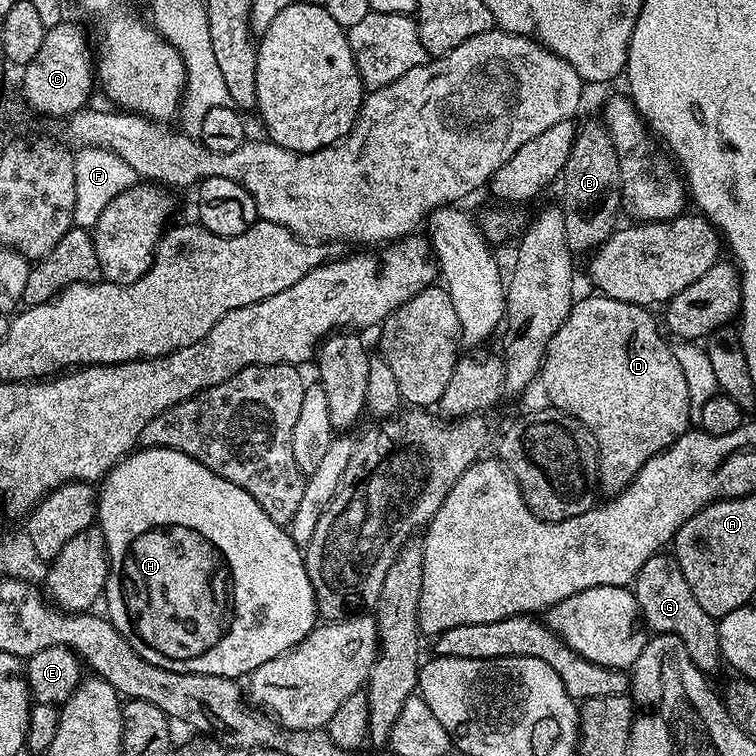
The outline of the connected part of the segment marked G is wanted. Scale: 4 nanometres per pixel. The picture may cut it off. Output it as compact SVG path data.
M657 554L648 559L638 570L634 581L636 601L644 618L644 623L653 633L674 634L682 638L694 666L706 674L713 674L722 668L720 654L720 625L717 617L706 614L702 610L698 598L694 598L694 590L690 590L690 582L686 582L686 574L677 566L675 559L668 554Z

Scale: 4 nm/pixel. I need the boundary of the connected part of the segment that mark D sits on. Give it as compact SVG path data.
M599 294L591 295L586 297L585 300L577 299L573 303L566 322L562 322L562 326L558 326L554 338L550 338L550 346L544 355L544 367L540 370L539 379L542 381L542 384L544 380L544 392L548 395L547 403L551 407L557 408L560 412L565 412L574 418L578 418L578 422L582 422L590 430L590 434L594 434L596 451L600 454L599 487L603 491L605 488L606 491L610 492L608 494L619 494L632 483L632 479L638 474L638 470L642 470L642 466L651 456L656 456L659 452L663 452L683 432L689 431L690 424L688 424L688 415L693 415L694 409L690 402L690 390L686 390L686 374L682 374L682 366L678 366L678 358L676 357L673 345L671 343L668 345L664 341L665 333L662 331L657 317L655 320L648 313L651 311L643 304L618 302L614 298Z

